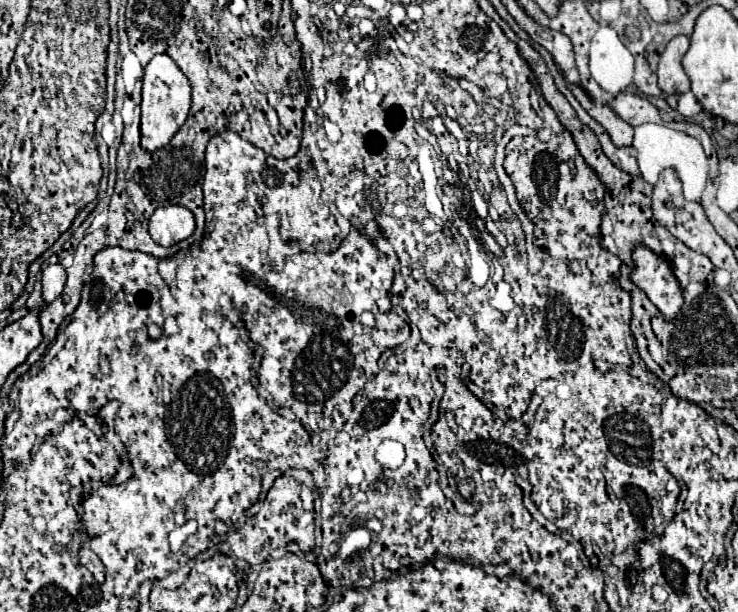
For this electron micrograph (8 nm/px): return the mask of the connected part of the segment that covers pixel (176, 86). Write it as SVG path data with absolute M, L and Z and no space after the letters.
M156 55L148 63L142 87L142 147L146 151L152 153L166 147L172 135L186 121L190 113L190 91L190 81L168 55Z

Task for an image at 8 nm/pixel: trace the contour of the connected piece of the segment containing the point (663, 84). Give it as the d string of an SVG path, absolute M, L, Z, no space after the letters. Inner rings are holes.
M676 35L666 51L660 55L658 63L658 85L666 95L690 91L690 79L682 69L682 57L688 51L690 39L686 35Z

